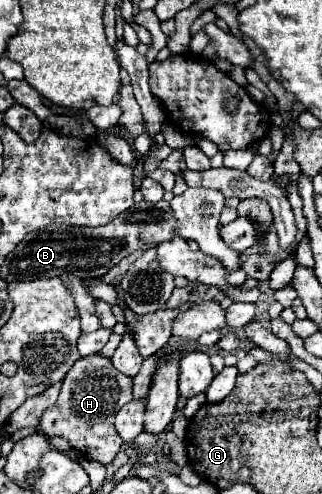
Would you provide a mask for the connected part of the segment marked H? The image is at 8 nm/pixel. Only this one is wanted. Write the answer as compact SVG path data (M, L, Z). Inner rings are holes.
M103 353L81 357L75 367L63 379L63 387L59 393L57 403L43 413L41 417L41 431L47 437L65 437L73 445L73 449L81 451L93 461L103 465L111 463L119 453L123 439L113 427L117 411L133 399L131 393L131 377L117 371L109 357Z

